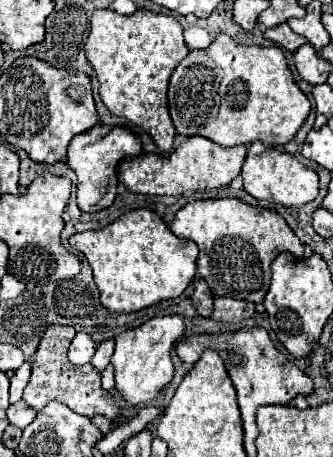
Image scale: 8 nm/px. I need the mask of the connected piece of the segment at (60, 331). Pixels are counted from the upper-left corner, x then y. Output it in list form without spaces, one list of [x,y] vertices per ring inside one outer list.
[[[50,325],[44,331],[40,345],[38,345],[38,351],[34,355],[34,361],[32,361],[32,375],[30,375],[30,381],[24,389],[22,399],[30,407],[36,407],[36,411],[40,411],[48,401],[56,399],[80,415],[86,415],[86,417],[102,415],[108,421],[116,421],[122,417],[122,409],[116,405],[112,393],[102,389],[100,371],[96,371],[96,367],[92,367],[92,365],[76,367],[68,361],[66,351],[68,351],[75,334],[76,329],[70,325]]]

